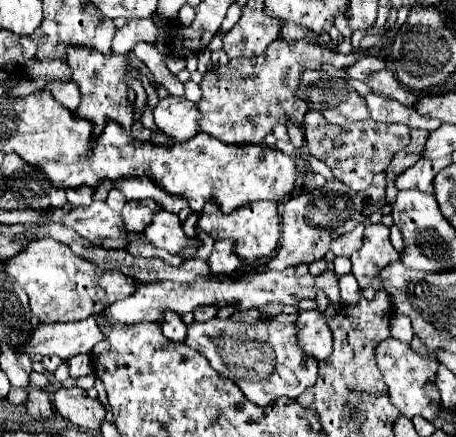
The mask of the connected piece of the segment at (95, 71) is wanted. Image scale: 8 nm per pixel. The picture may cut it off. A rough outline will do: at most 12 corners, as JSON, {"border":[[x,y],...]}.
{"border":[[69,47],[73,81],[83,99],[75,115],[133,125],[127,99],[129,55]]}

